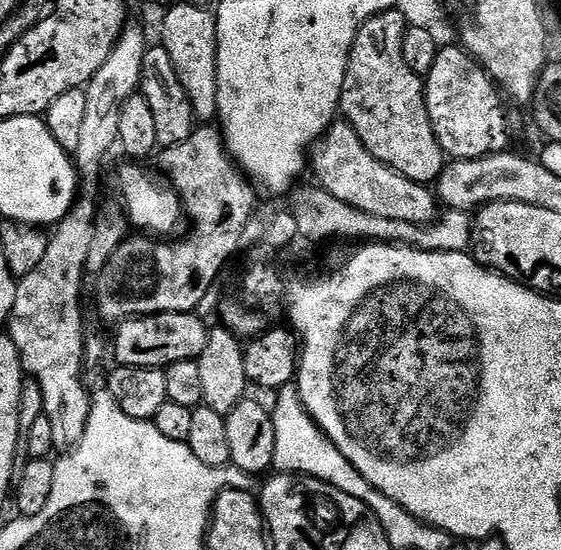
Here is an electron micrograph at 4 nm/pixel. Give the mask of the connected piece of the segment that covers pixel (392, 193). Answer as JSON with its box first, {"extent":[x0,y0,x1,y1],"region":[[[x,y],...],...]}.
{"extent":[310,122,438,224],"region":[[[346,122],[333,123],[332,127],[320,137],[310,156],[311,171],[316,171],[315,183],[325,188],[338,202],[346,202],[346,206],[354,206],[366,214],[374,214],[374,218],[390,218],[394,222],[414,222],[415,224],[433,224],[438,219],[438,196],[431,187],[414,182],[402,174],[395,172],[390,166],[378,162],[366,146],[362,146],[362,138]]]}

